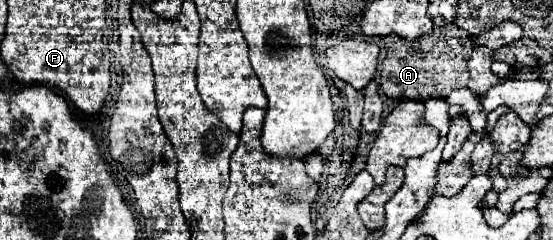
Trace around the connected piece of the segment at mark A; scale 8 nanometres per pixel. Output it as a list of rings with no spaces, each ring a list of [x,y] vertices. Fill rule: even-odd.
[[[504,21],[498,27],[484,31],[476,37],[470,37],[468,32],[458,28],[455,24],[433,29],[415,41],[404,41],[402,37],[394,33],[384,37],[386,57],[380,67],[380,87],[388,97],[416,99],[416,101],[426,101],[432,97],[448,97],[454,89],[464,89],[468,83],[466,63],[468,63],[474,43],[484,45],[488,49],[500,49],[522,37],[522,27],[512,21]]]

